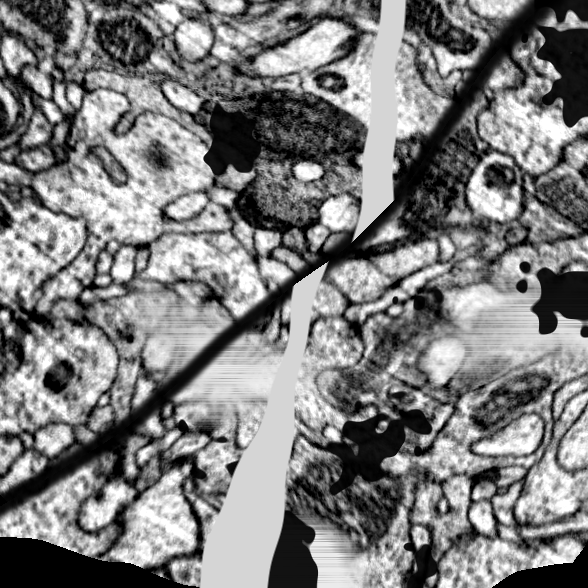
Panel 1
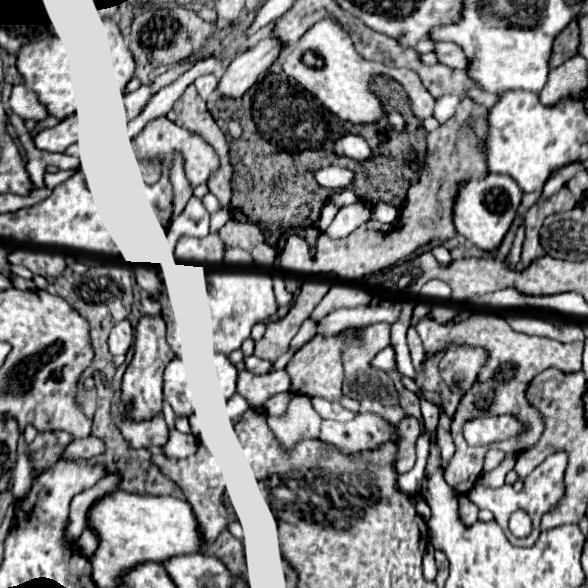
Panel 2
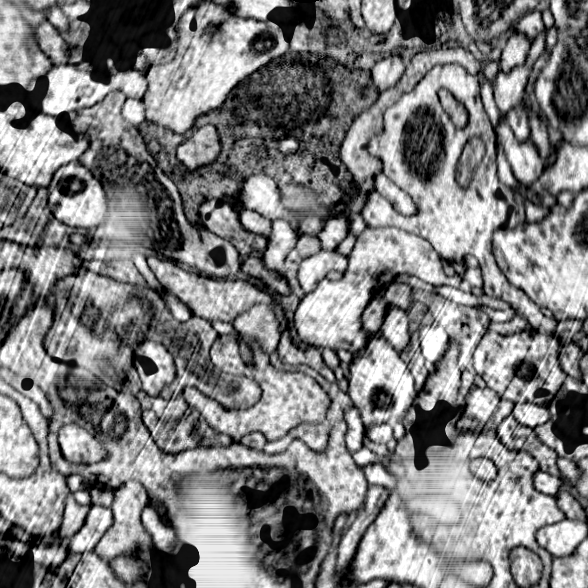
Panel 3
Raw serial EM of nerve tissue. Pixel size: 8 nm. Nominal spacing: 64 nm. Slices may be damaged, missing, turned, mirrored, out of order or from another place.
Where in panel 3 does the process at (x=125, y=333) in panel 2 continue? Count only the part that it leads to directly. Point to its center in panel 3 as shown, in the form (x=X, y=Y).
(x=432, y=338)

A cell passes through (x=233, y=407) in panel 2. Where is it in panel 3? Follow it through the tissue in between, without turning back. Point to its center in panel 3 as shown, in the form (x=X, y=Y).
(x=380, y=435)

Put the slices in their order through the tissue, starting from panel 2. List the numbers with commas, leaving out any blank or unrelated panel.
2, 1, 3

